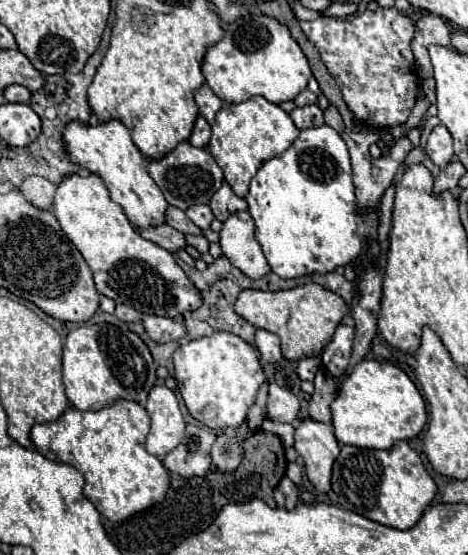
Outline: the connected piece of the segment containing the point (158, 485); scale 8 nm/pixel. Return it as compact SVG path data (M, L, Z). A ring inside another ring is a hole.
M118 400L98 412L68 408L56 422L34 424L30 438L36 450L48 460L78 468L86 478L86 498L110 522L122 522L160 502L170 488L168 470L144 446L148 428L150 418L140 404Z

